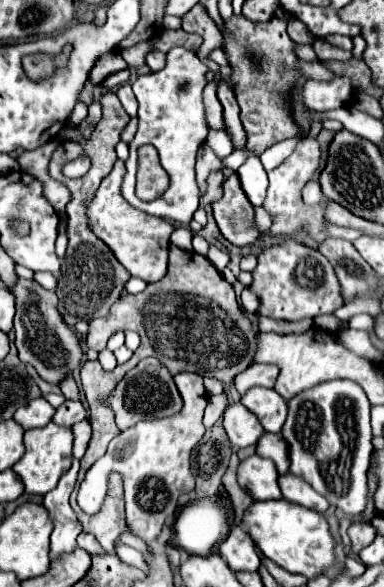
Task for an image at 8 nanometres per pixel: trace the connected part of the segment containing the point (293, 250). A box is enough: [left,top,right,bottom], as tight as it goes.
[251,238,345,320]

